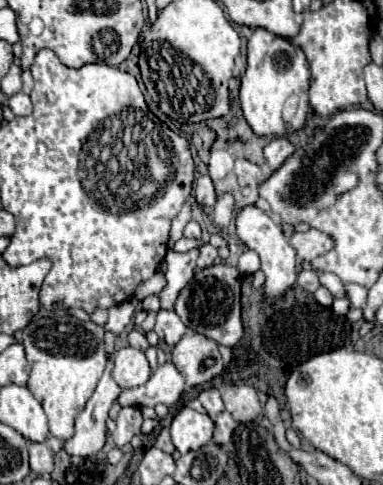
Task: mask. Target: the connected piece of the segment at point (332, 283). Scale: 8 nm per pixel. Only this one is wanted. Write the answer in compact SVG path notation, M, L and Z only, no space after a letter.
M321 271L321 273L319 273L319 281L321 281L321 285L325 285L325 287L331 291L331 295L335 295L335 297L343 297L343 295L345 295L343 283L341 283L341 279L339 279L335 273Z

